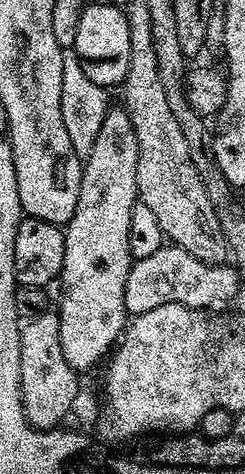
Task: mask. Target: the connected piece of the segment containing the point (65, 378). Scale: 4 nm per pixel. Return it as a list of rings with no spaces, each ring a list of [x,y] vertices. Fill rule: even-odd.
[[[49,311],[31,318],[20,331],[20,394],[26,419],[35,429],[55,429],[64,420],[64,416],[73,412],[76,392],[80,385],[76,382],[77,370],[66,363],[62,355],[60,338],[60,318]]]

